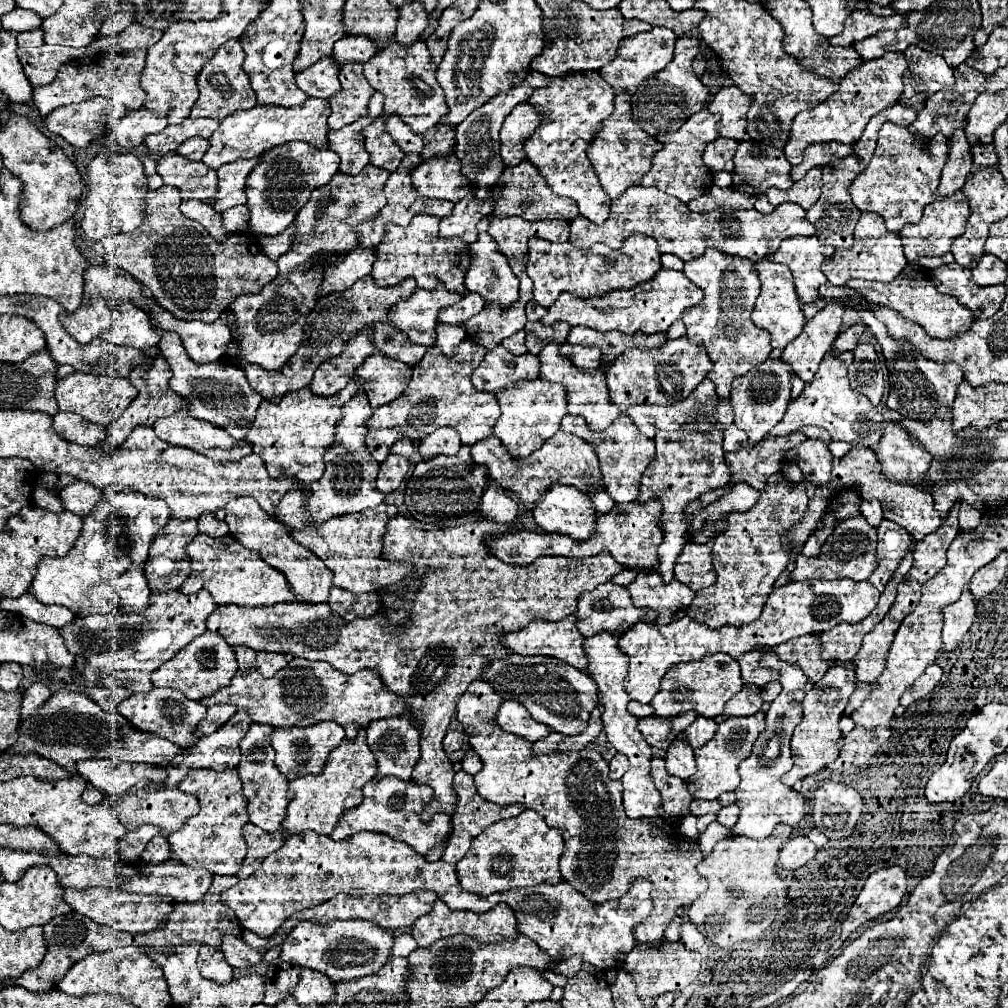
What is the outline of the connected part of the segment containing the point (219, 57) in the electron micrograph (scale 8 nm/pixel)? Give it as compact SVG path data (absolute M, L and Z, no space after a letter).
M229 40L229 42L225 42L225 46L221 46L217 50L217 54L203 66L203 70L197 78L199 98L193 104L191 118L217 118L217 120L223 120L225 116L229 116L235 110L249 110L249 108L257 106L257 98L253 94L249 78L241 68L243 60L245 60L245 52L243 52L243 46L241 46L239 40Z

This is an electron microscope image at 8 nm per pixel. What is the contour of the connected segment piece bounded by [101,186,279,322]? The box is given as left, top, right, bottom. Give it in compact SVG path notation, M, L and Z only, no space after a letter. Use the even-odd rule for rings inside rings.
M163 186L159 190L149 190L145 194L145 218L139 228L117 234L117 236L107 236L101 240L105 246L105 262L109 266L123 268L129 272L135 280L139 280L151 296L161 302L161 308L171 312L179 320L201 320L201 322L215 322L221 312L229 308L233 298L239 294L257 294L265 284L269 284L277 274L279 268L273 260L265 258L257 250L257 238L249 238L249 234L233 234L225 238L225 242L217 242L215 238L205 232L205 228L199 222L193 222L185 218L179 210L181 198L179 190L173 190L169 186Z

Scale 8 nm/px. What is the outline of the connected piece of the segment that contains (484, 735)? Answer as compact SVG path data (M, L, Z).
M473 682L469 684L467 692L461 696L457 704L457 720L465 726L465 732L469 734L471 748L481 756L483 768L475 774L475 786L481 798L499 804L499 806L511 806L511 804L523 804L529 810L535 810L549 827L559 828L563 832L565 840L565 852L561 856L561 874L563 880L569 882L577 892L585 894L593 904L601 904L613 898L621 898L633 880L645 878L653 884L651 888L651 900L653 910L633 930L633 938L639 944L649 942L661 942L663 932L673 920L679 906L689 906L693 900L697 900L707 890L707 880L697 872L697 864L703 860L699 844L689 842L683 838L669 838L667 834L659 836L659 830L649 830L649 822L637 822L631 818L625 818L623 806L621 806L621 782L609 778L609 766L601 758L597 750L583 748L573 754L541 754L541 758L531 756L531 744L523 738L517 738L515 734L503 732L497 726L496 713L504 702L501 695L491 684L487 682Z

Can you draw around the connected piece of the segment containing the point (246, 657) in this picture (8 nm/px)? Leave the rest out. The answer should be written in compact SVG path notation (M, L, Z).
M237 646L233 650L235 650L237 664L239 664L239 674L253 672L255 670L255 652L249 650L249 648L245 648L245 646Z

